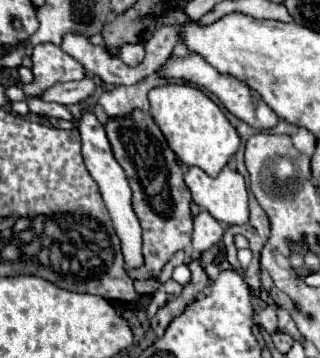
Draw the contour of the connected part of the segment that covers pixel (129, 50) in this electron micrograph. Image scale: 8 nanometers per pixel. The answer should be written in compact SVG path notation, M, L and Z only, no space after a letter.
M124 44L118 54L124 60L124 64L136 66L144 60L144 46L142 44Z

